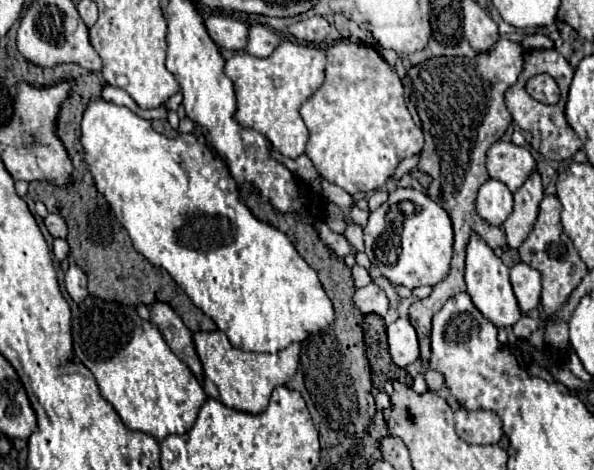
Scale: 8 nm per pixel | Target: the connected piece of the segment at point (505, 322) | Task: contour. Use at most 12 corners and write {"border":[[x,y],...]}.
{"border":[[478,236],[466,252],[468,296],[496,328],[522,316],[508,268]]}

